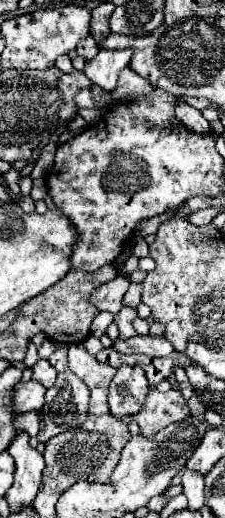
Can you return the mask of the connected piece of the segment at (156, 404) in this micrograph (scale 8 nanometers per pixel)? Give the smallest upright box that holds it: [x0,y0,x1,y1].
[135,390,189,436]

